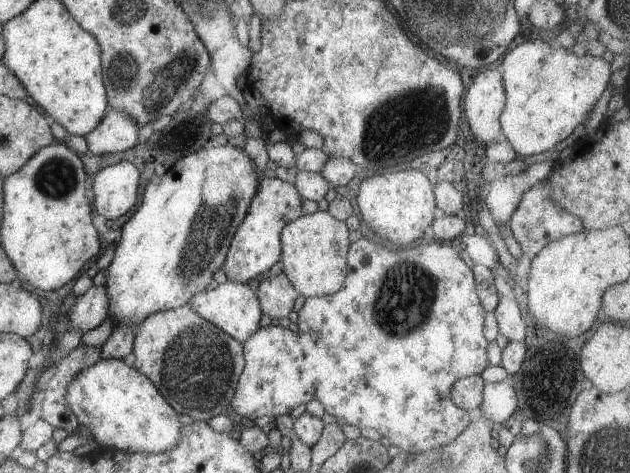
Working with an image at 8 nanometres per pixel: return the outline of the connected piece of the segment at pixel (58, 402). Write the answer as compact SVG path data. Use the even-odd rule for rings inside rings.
M78 345L74 350L70 350L66 356L62 356L60 362L53 366L46 379L41 402L41 419L44 422L48 422L55 429L63 428L68 433L72 433L78 428L80 422L66 402L66 391L68 384L82 370L94 366L102 359L100 350L101 348Z

